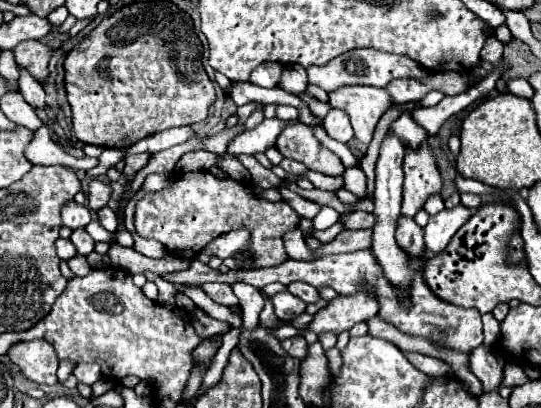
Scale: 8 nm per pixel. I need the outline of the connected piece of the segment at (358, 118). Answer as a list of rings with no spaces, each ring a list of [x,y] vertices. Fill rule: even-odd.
[[[342,87],[328,97],[332,107],[344,109],[350,115],[354,137],[364,145],[370,145],[376,123],[394,103],[386,87]]]

